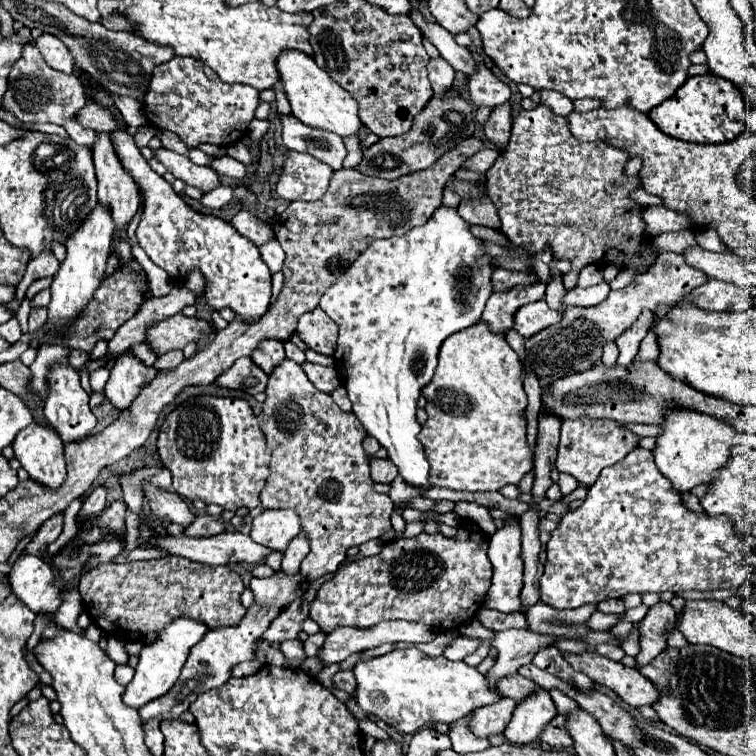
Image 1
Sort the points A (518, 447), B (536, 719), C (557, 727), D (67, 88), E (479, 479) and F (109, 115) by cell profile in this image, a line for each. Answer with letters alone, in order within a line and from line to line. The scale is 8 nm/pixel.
A E
B
C
D
F

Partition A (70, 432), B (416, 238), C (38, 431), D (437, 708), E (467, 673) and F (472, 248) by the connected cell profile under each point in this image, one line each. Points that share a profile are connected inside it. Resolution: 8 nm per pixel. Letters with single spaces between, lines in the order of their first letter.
A
B F
C
D E

